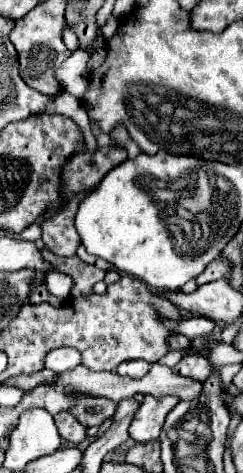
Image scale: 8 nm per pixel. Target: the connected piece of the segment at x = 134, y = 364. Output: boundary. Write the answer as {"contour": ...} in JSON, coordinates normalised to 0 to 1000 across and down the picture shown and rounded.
{"contour":[[[519,763],[519,767],[494,767],[486,772],[486,793],[527,793],[527,797],[551,797],[551,801],[568,801],[568,797],[593,797],[609,784],[617,784],[617,767],[601,767],[601,763]]]}

